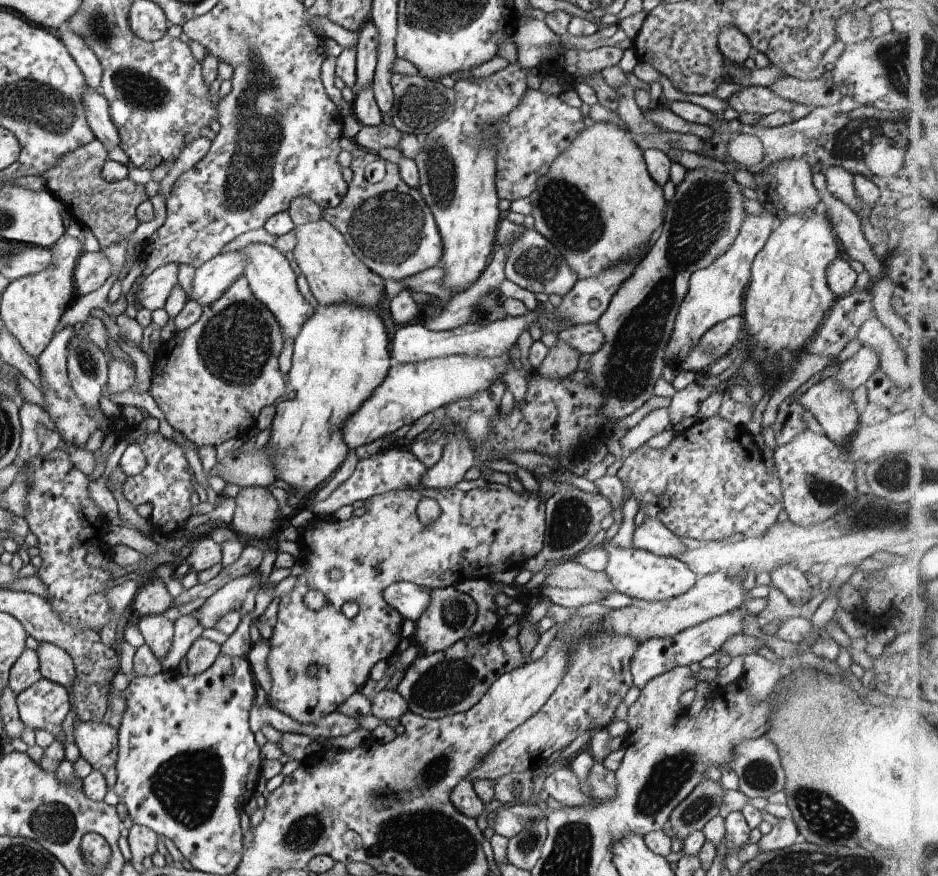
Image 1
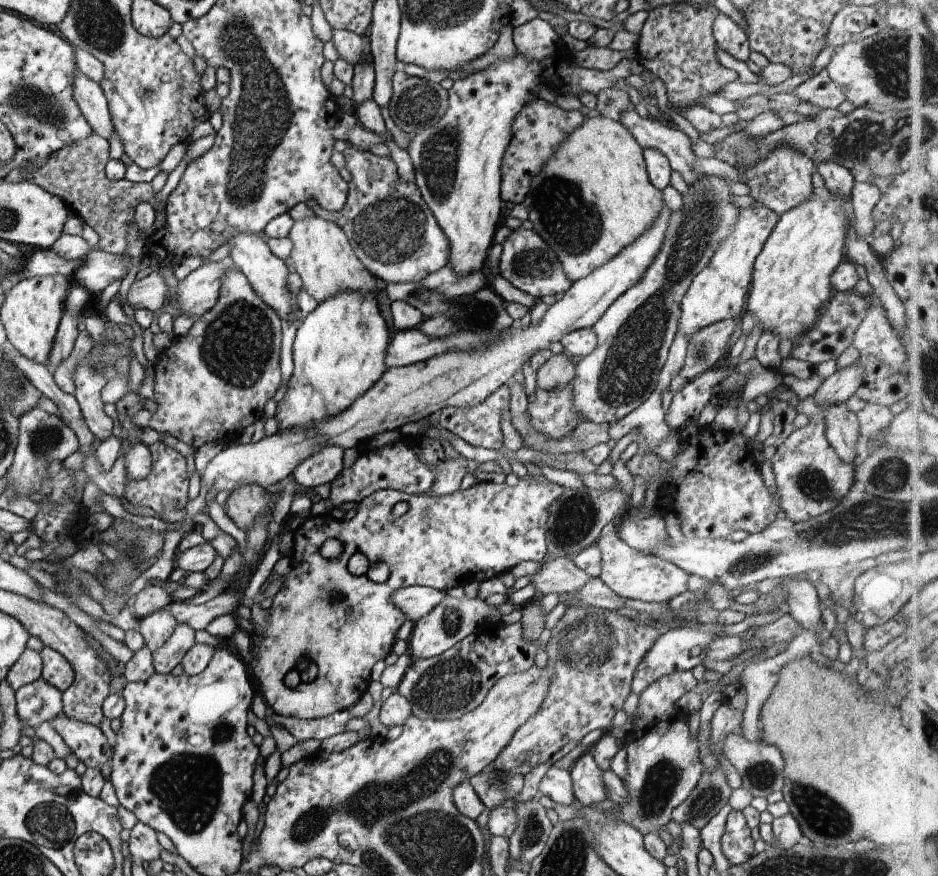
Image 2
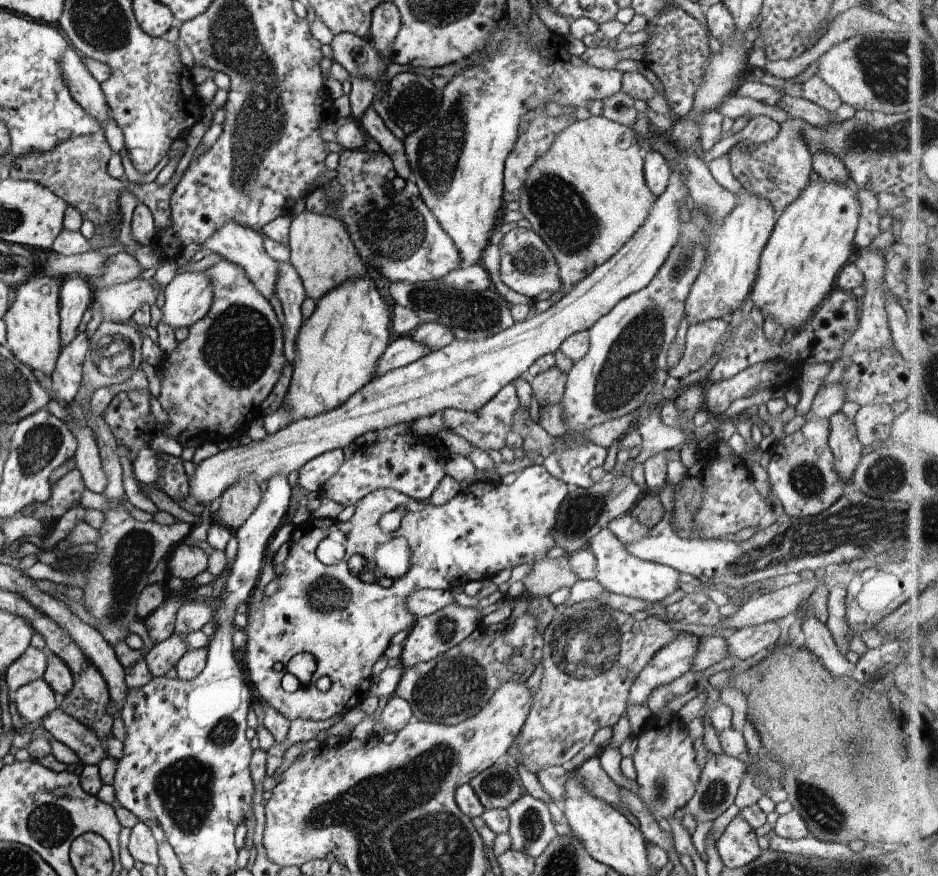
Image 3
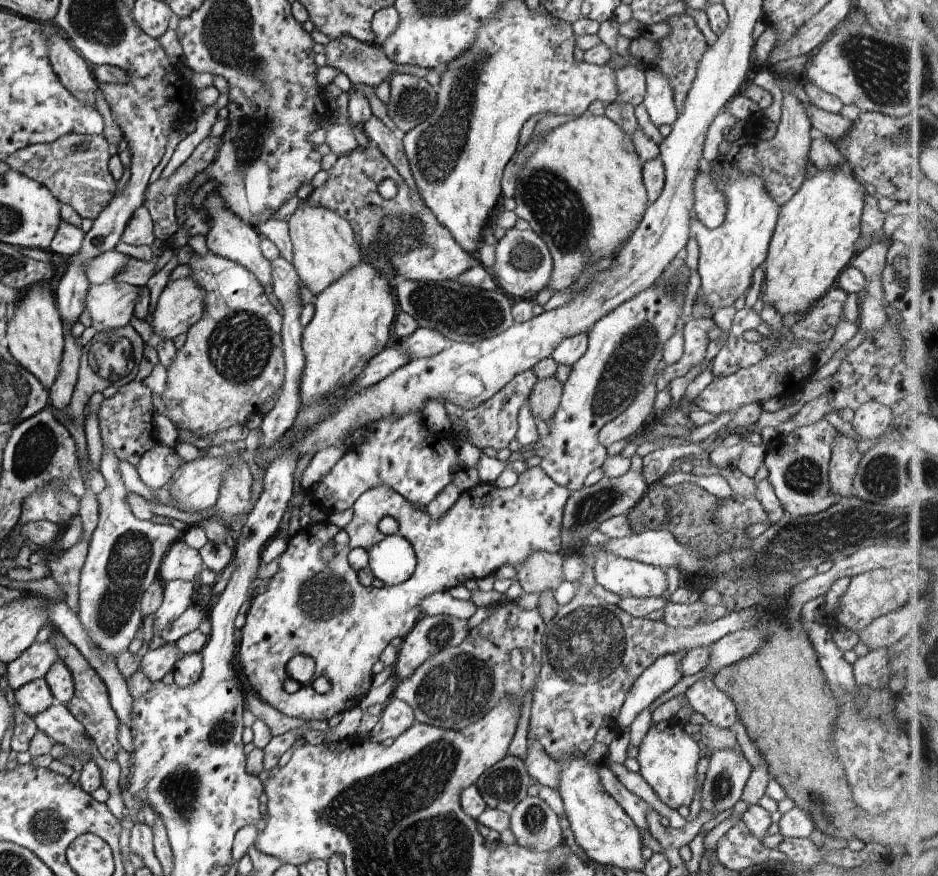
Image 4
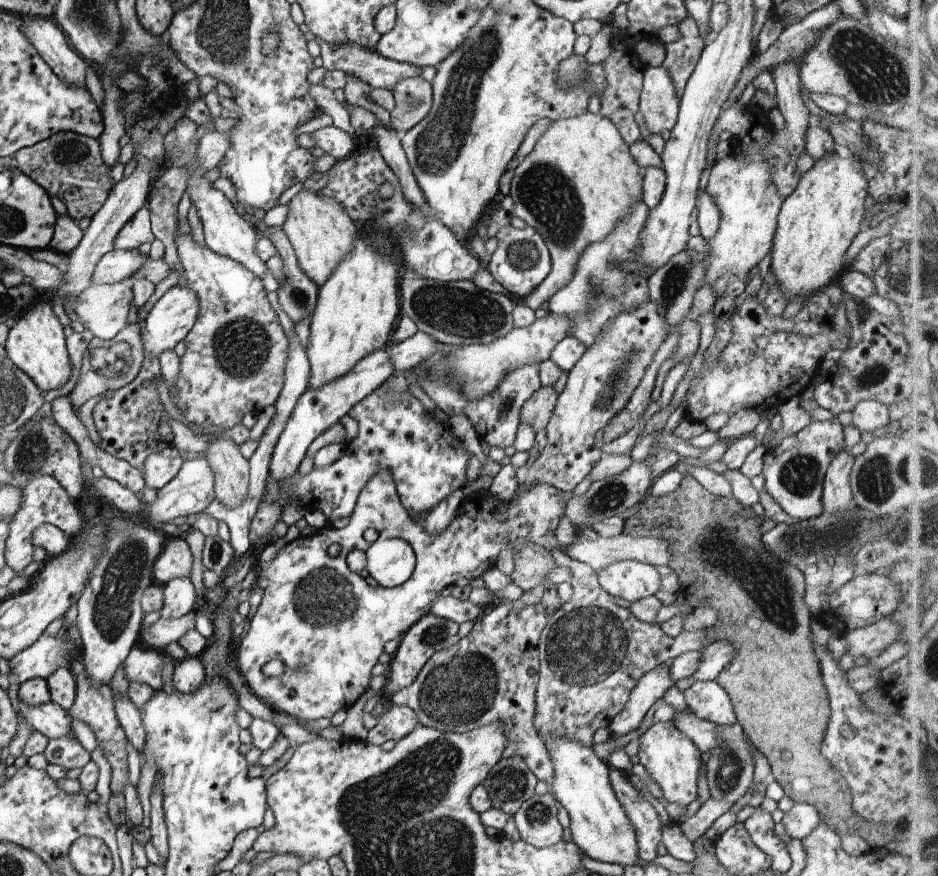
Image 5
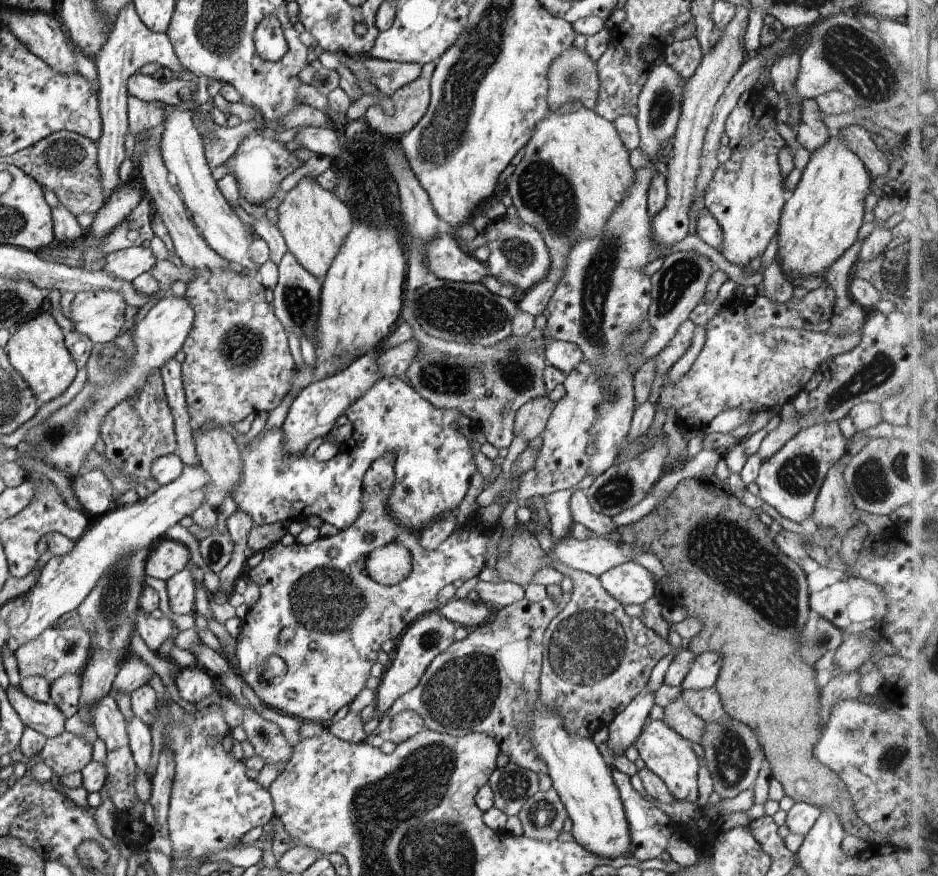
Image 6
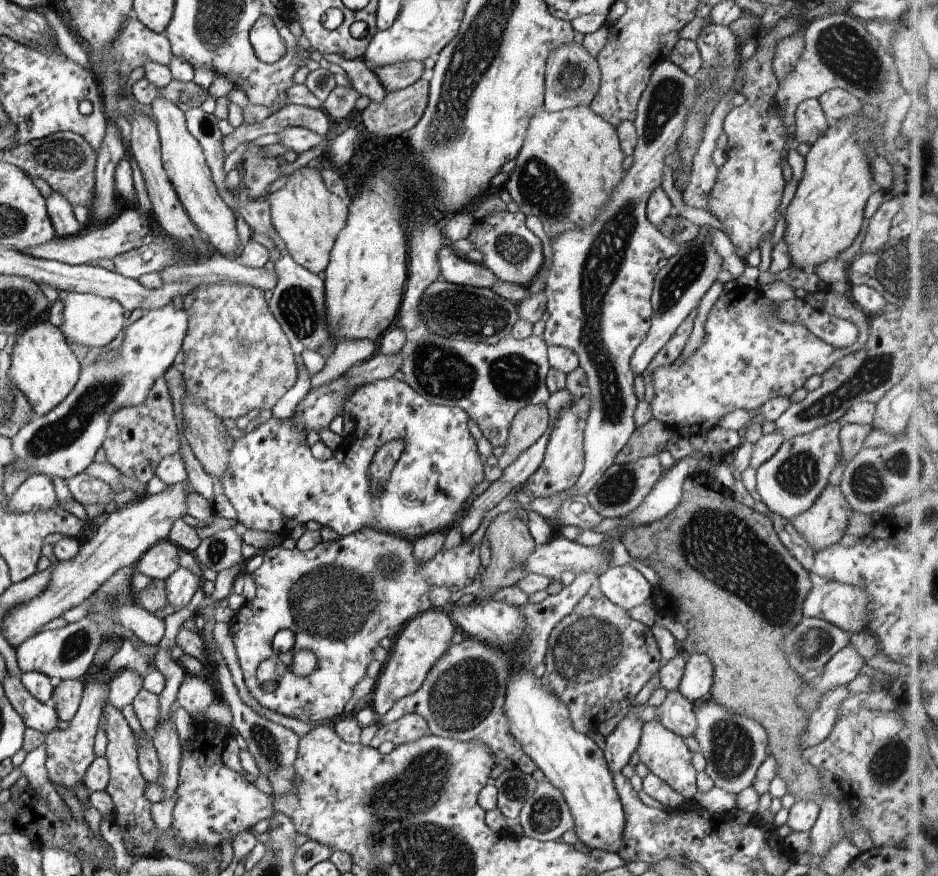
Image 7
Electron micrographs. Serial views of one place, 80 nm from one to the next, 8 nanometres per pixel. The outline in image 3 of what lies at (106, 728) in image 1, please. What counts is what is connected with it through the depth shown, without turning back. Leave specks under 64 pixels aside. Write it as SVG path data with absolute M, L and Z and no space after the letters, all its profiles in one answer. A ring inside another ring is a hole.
M60 708L46 715L40 724L56 740L71 748L82 765L98 765L107 756L101 738Z

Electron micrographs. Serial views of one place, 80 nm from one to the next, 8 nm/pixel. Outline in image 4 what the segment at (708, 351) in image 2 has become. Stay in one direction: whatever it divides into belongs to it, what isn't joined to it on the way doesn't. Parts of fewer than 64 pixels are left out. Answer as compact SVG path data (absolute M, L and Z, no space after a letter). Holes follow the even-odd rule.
M691 318L685 324L683 329L683 337L685 340L683 356L677 363L663 365L660 368L655 381L657 392L666 387L672 379L678 376L684 376L690 368L704 362L706 347L710 340L713 340L715 333L719 332L716 327L716 322L712 318Z

